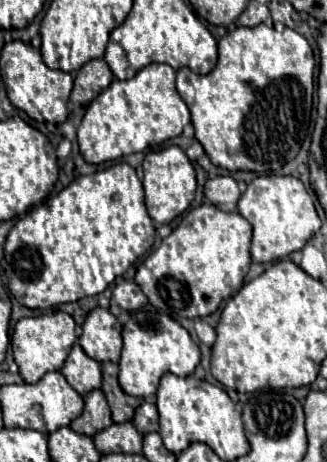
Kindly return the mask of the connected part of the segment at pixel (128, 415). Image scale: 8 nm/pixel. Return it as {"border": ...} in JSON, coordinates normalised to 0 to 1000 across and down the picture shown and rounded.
{"border":[[[312,784],[312,848],[324,853],[324,866],[343,887],[349,913],[391,913],[410,900],[416,879],[428,874],[422,861],[391,857],[373,848],[361,831],[361,788],[355,784]]]}

